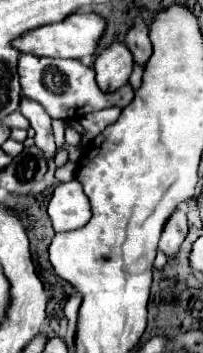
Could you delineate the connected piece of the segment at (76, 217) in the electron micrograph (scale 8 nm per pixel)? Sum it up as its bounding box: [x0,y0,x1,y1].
[48,180,90,232]

